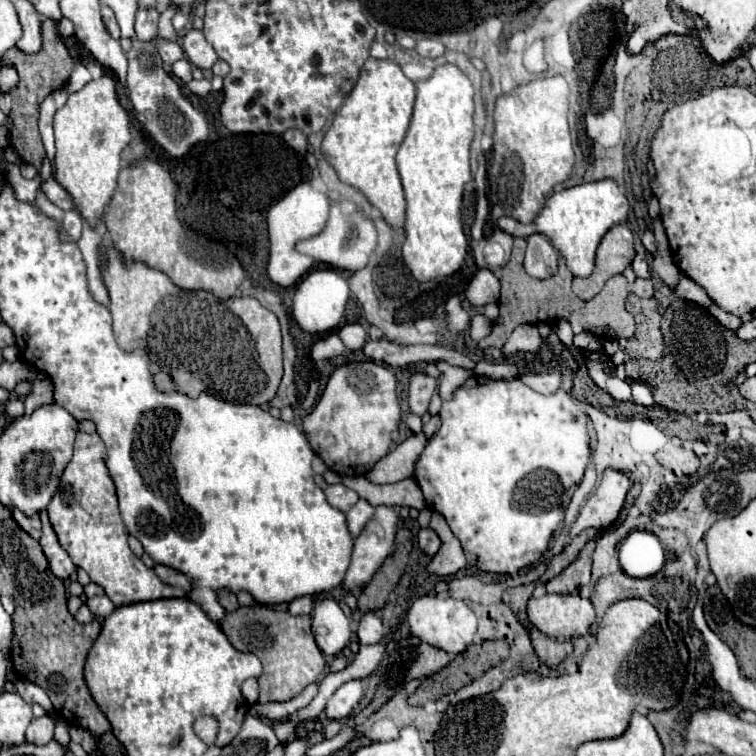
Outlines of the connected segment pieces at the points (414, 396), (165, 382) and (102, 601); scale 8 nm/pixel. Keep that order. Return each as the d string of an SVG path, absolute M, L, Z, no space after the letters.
M413 373L409 379L409 407L411 413L423 415L427 413L429 401L437 391L437 381L425 373Z
M157 373L155 375L155 385L161 389L161 391L175 391L175 381L171 379L169 373Z
M107 595L89 597L89 599L87 599L87 607L91 609L91 613L93 613L95 617L107 617L107 615L115 609L115 605L111 603L111 599L109 599Z

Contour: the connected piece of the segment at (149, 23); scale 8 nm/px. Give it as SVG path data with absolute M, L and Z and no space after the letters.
M143 7L137 11L137 19L135 19L135 33L137 39L141 41L149 41L157 35L157 19L159 13L155 7Z

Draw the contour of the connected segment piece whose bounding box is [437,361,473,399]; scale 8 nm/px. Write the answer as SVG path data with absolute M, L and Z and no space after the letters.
M437 361L437 367L443 371L441 373L441 383L439 383L439 395L441 395L441 399L449 399L453 395L453 391L459 385L463 385L467 377L473 375L471 371L465 371L461 367L449 367L449 363L445 363L445 361Z

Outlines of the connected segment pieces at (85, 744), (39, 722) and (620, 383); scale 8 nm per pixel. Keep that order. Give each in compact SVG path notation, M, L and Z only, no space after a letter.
M71 727L69 729L69 735L71 735L71 741L73 743L79 743L87 753L91 753L95 749L95 739L91 737L91 733L87 729L81 729L81 727Z
M49 715L33 719L27 727L27 741L39 747L47 745L49 741L53 741L53 729L55 729L55 723Z
M609 369L603 371L605 377L607 377L607 383L605 383L605 391L617 399L617 401L631 401L631 389L629 389L629 381L627 379L619 379L617 375L613 375Z

